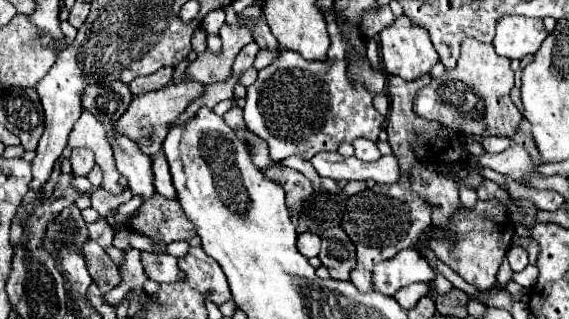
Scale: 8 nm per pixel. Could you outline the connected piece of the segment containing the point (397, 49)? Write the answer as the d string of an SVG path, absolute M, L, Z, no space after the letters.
M406 16L396 18L396 22L380 32L380 54L382 54L382 66L388 74L400 76L404 80L416 80L418 76L428 74L438 62L438 54L430 42L430 36L426 30L414 26Z

